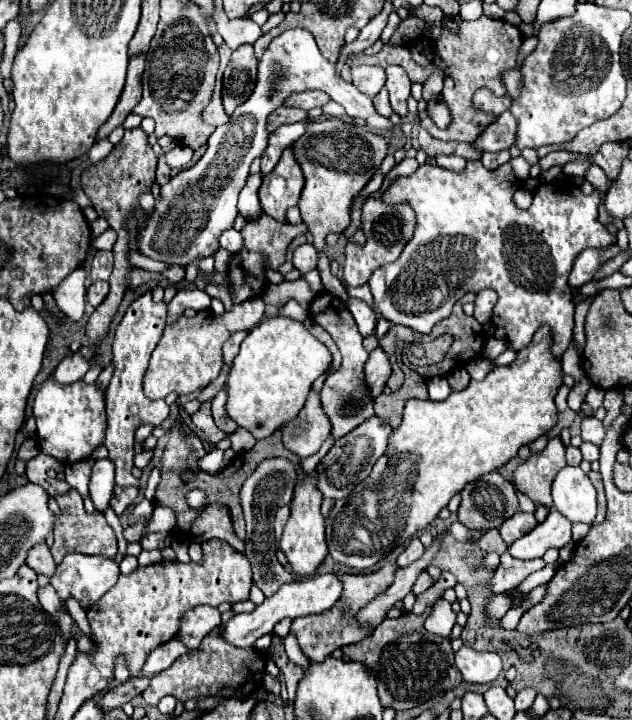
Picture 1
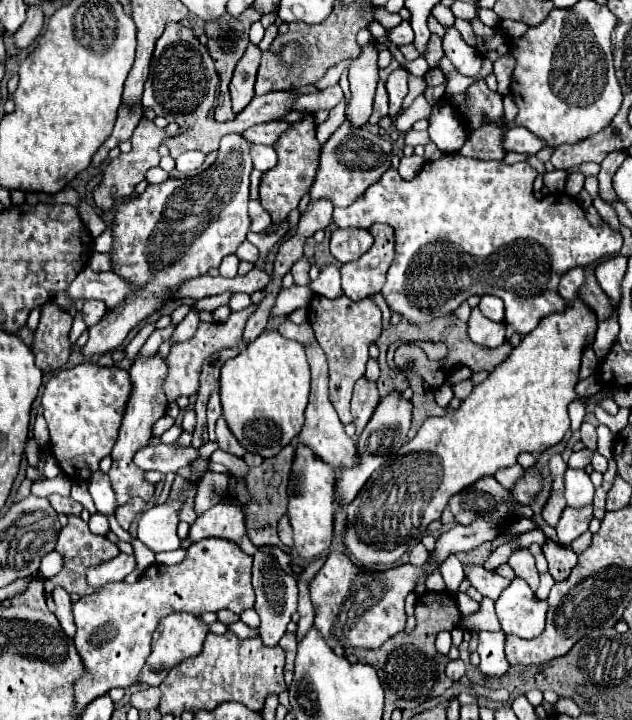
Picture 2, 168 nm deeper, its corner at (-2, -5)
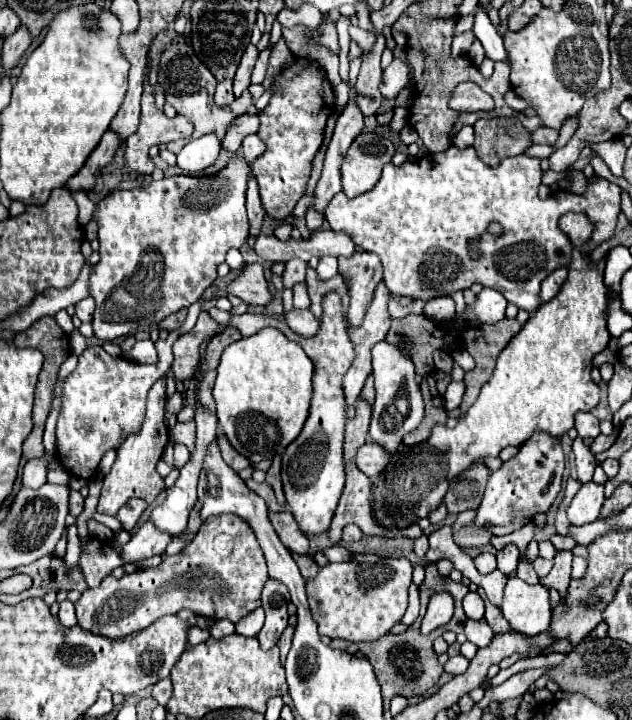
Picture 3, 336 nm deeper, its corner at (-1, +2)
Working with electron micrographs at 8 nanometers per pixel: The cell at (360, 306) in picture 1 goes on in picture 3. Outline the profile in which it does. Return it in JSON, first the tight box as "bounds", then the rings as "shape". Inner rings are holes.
{"bounds":[370,341,424,453],"shape":[[[380,341],[372,349],[372,369],[376,377],[376,403],[372,407],[370,439],[384,447],[388,453],[394,453],[402,443],[402,437],[414,431],[424,417],[424,401],[420,387],[416,383],[414,365],[408,355],[402,355],[396,345]],[[398,401],[406,401],[406,409],[398,407]]]}

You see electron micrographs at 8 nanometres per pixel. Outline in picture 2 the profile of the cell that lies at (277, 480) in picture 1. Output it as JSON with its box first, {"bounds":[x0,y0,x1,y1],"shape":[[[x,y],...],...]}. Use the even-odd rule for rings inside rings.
{"bounds":[253,552,297,646],"shape":[[[257,552],[253,560],[253,588],[257,594],[255,612],[261,618],[259,638],[265,642],[265,646],[277,646],[287,630],[287,624],[291,622],[291,614],[297,610],[297,582],[277,566],[277,560],[271,554]]]}

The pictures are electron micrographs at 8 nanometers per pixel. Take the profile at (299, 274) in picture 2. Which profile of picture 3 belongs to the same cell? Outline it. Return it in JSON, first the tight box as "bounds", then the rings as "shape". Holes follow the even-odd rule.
{"bounds":[284,259,308,287],"shape":[[[290,259],[286,263],[286,271],[284,271],[284,285],[286,287],[292,287],[296,283],[302,283],[304,277],[306,277],[306,269],[308,269],[308,263],[302,261],[302,259]]]}

